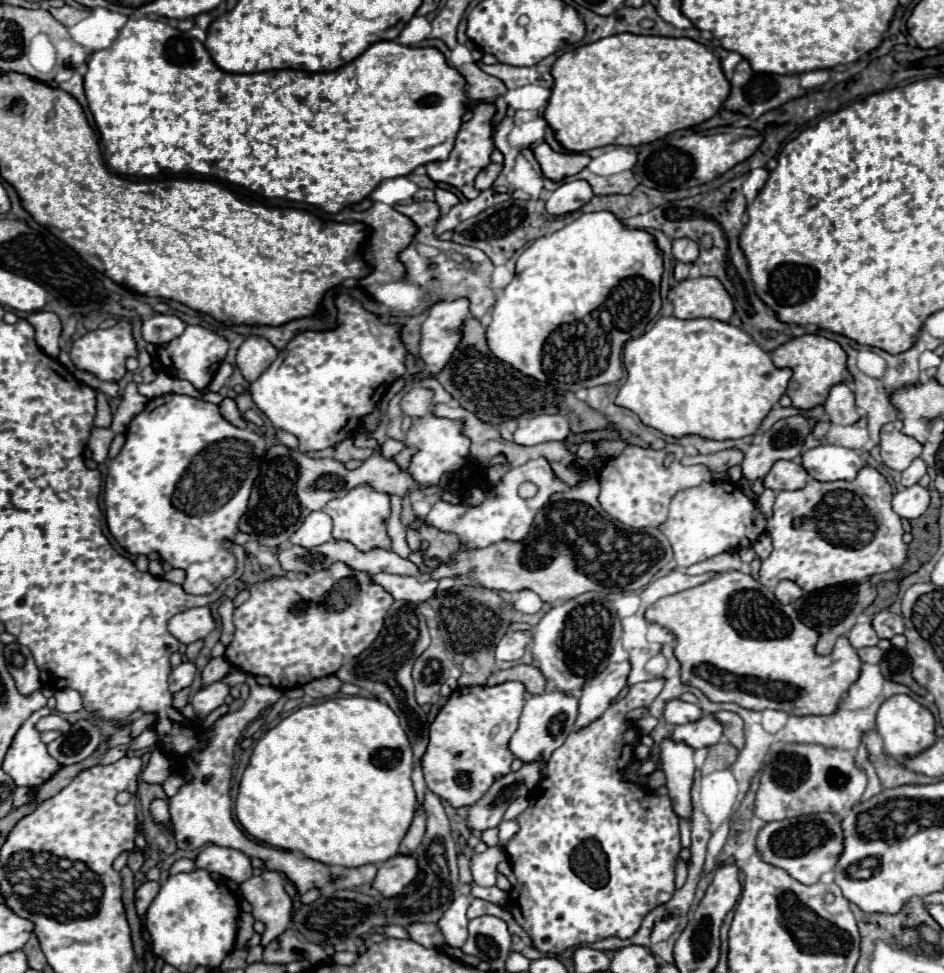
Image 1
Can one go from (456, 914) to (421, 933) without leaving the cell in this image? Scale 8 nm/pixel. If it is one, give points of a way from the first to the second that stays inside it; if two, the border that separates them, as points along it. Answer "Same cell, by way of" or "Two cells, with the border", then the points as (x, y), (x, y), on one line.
Two cells, with the border (437, 923), (438, 928), (440, 928), (442, 934), (444, 935), (445, 945)

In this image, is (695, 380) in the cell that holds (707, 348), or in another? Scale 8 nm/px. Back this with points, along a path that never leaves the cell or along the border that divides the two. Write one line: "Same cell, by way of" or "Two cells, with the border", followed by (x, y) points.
Same cell, by way of (693, 366)

